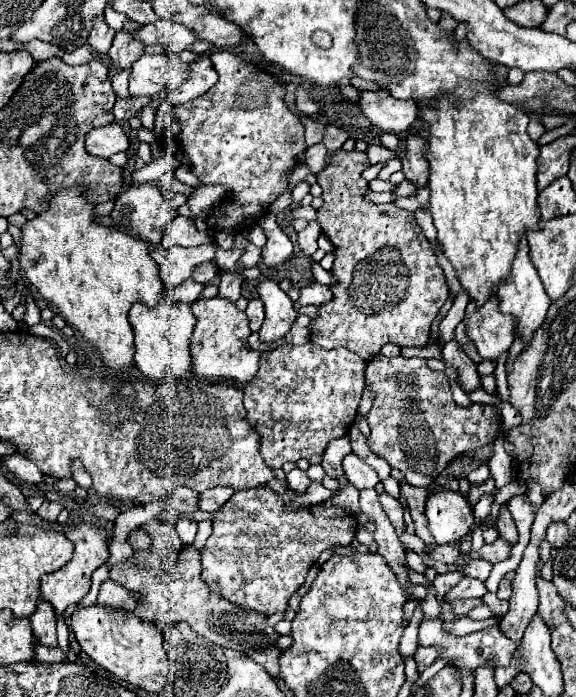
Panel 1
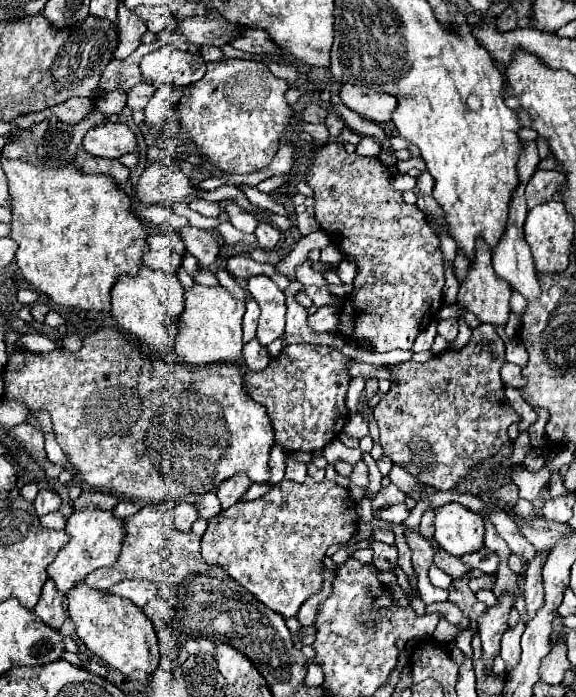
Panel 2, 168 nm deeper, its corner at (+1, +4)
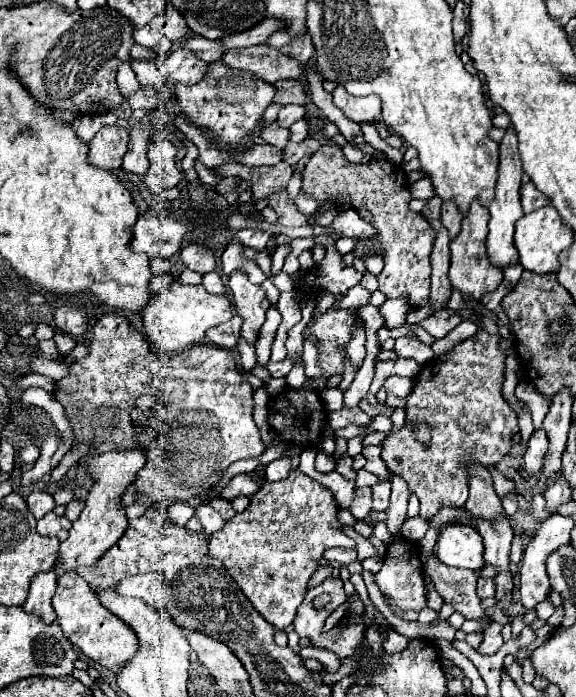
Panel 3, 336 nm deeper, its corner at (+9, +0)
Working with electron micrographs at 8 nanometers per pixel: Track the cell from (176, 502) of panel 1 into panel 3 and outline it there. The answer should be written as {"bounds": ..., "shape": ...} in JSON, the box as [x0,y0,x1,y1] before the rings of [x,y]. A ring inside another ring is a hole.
{"bounds":[195,504,225,534],"shape":[[[199,504],[195,508],[195,514],[201,520],[205,532],[209,532],[209,534],[219,532],[219,528],[223,528],[223,524],[225,524],[225,520],[221,518],[221,514],[217,510],[213,510],[209,504]]]}

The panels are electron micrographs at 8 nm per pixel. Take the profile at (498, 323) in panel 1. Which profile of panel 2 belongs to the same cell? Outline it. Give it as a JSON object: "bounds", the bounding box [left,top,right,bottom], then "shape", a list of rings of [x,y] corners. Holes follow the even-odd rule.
{"bounds":[457,240,511,326],"shape":[[[477,240],[475,264],[471,264],[467,280],[461,284],[461,288],[457,292],[457,304],[463,306],[465,310],[471,310],[479,318],[479,322],[493,324],[493,326],[505,326],[507,320],[509,320],[509,314],[511,314],[509,298],[511,298],[511,288],[507,286],[507,282],[497,278],[495,272],[493,272],[491,248],[483,240]]]}

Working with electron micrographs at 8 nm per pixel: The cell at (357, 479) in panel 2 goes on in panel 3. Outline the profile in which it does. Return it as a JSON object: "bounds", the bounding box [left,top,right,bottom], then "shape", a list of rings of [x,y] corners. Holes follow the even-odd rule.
{"bounds":[335,452,357,480],"shape":[[[345,452],[345,454],[341,456],[341,460],[337,462],[337,468],[335,468],[335,470],[337,470],[337,472],[339,472],[341,476],[345,476],[345,478],[349,478],[349,480],[353,480],[357,472],[353,470],[353,466],[351,466],[351,464],[353,464],[353,458],[351,458],[351,456],[349,456],[349,454]]]}

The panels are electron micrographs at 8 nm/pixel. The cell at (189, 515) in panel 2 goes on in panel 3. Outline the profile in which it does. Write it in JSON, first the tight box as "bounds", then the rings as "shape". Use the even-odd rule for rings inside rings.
{"bounds":[169,504,195,526],"shape":[[[171,504],[169,506],[169,518],[171,522],[179,524],[179,526],[185,526],[187,520],[195,514],[195,510],[189,506],[189,504]]]}

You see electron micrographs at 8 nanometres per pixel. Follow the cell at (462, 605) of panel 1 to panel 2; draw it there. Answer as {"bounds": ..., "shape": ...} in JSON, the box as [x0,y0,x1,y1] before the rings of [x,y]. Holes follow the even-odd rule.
{"bounds":[371,542,397,572],"shape":[[[373,542],[371,548],[375,552],[373,564],[375,564],[377,570],[393,572],[397,568],[397,548],[395,546],[389,546],[389,544],[383,544],[383,542]]]}

